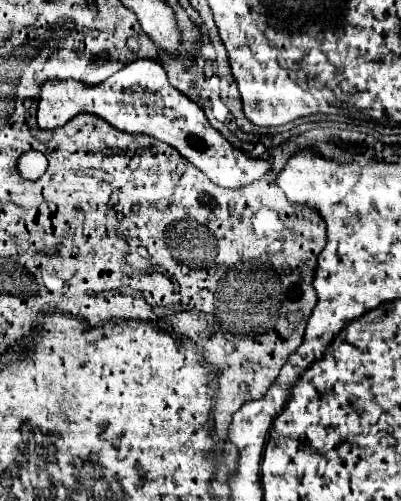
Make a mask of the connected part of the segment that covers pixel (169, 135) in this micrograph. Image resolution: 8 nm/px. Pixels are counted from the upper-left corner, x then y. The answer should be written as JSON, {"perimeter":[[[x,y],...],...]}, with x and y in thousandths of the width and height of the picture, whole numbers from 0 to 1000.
{"perimeter":[[[334,120],[244,172],[214,172],[185,160],[135,160],[115,164],[100,180],[100,255],[130,259],[160,251],[175,236],[185,236],[200,224],[239,228],[304,263],[369,267],[389,279],[424,287],[469,323],[499,335],[534,367],[564,379],[599,379],[613,367],[628,367],[633,359],[653,355],[673,335],[663,331],[663,319],[628,315],[599,295],[584,295],[564,275],[554,275],[554,267],[519,244],[509,220],[429,172],[409,136],[384,120]]]}

